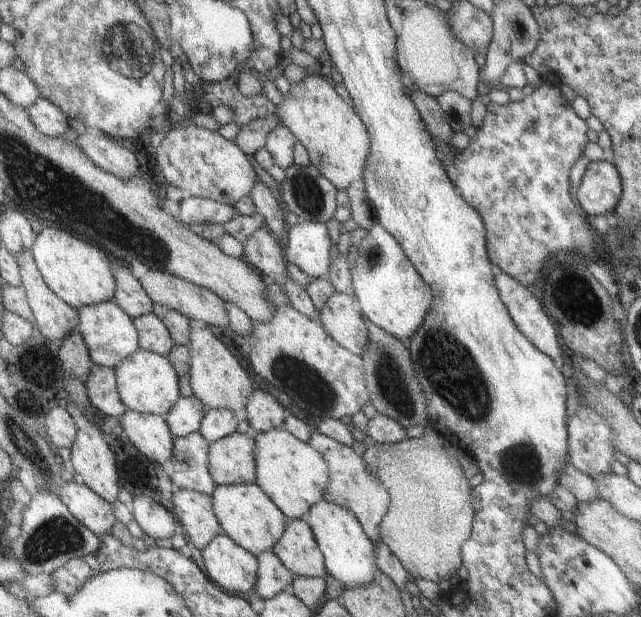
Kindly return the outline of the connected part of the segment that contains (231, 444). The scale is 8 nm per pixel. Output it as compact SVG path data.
M234 431L209 444L208 468L216 486L254 483L254 436Z

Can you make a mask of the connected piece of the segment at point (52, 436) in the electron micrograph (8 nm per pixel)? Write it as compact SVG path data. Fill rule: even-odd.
M55 406L46 413L45 431L46 439L55 449L69 448L74 442L77 426L65 406Z

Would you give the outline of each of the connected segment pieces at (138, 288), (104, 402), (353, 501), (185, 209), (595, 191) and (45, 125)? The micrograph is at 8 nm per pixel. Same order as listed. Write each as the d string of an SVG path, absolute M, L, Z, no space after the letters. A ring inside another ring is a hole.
M123 265L116 272L114 302L128 316L136 318L153 312L152 299L146 294L141 282L134 278L129 265Z
M93 364L84 379L90 404L102 414L120 418L128 410L117 391L115 369Z
M317 430L310 435L307 443L324 457L328 465L329 479L323 492L323 499L336 503L354 514L367 537L376 544L380 541L380 521L385 517L389 507L389 494L379 478L368 470L364 459L356 454L352 447L340 444Z
M186 195L179 203L177 218L188 226L200 223L220 223L238 215L233 205L216 202L204 197Z
M607 157L603 161L589 162L576 190L576 198L586 214L606 215L613 212L622 191L620 173Z
M42 96L26 110L36 130L49 137L62 137L68 130L69 124L74 124L59 106Z

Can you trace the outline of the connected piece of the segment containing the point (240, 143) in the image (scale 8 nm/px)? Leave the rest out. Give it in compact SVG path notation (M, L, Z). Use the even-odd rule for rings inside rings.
M276 110L266 118L256 119L241 126L233 141L244 154L253 155L259 148L265 146L268 133L278 124L280 119Z

